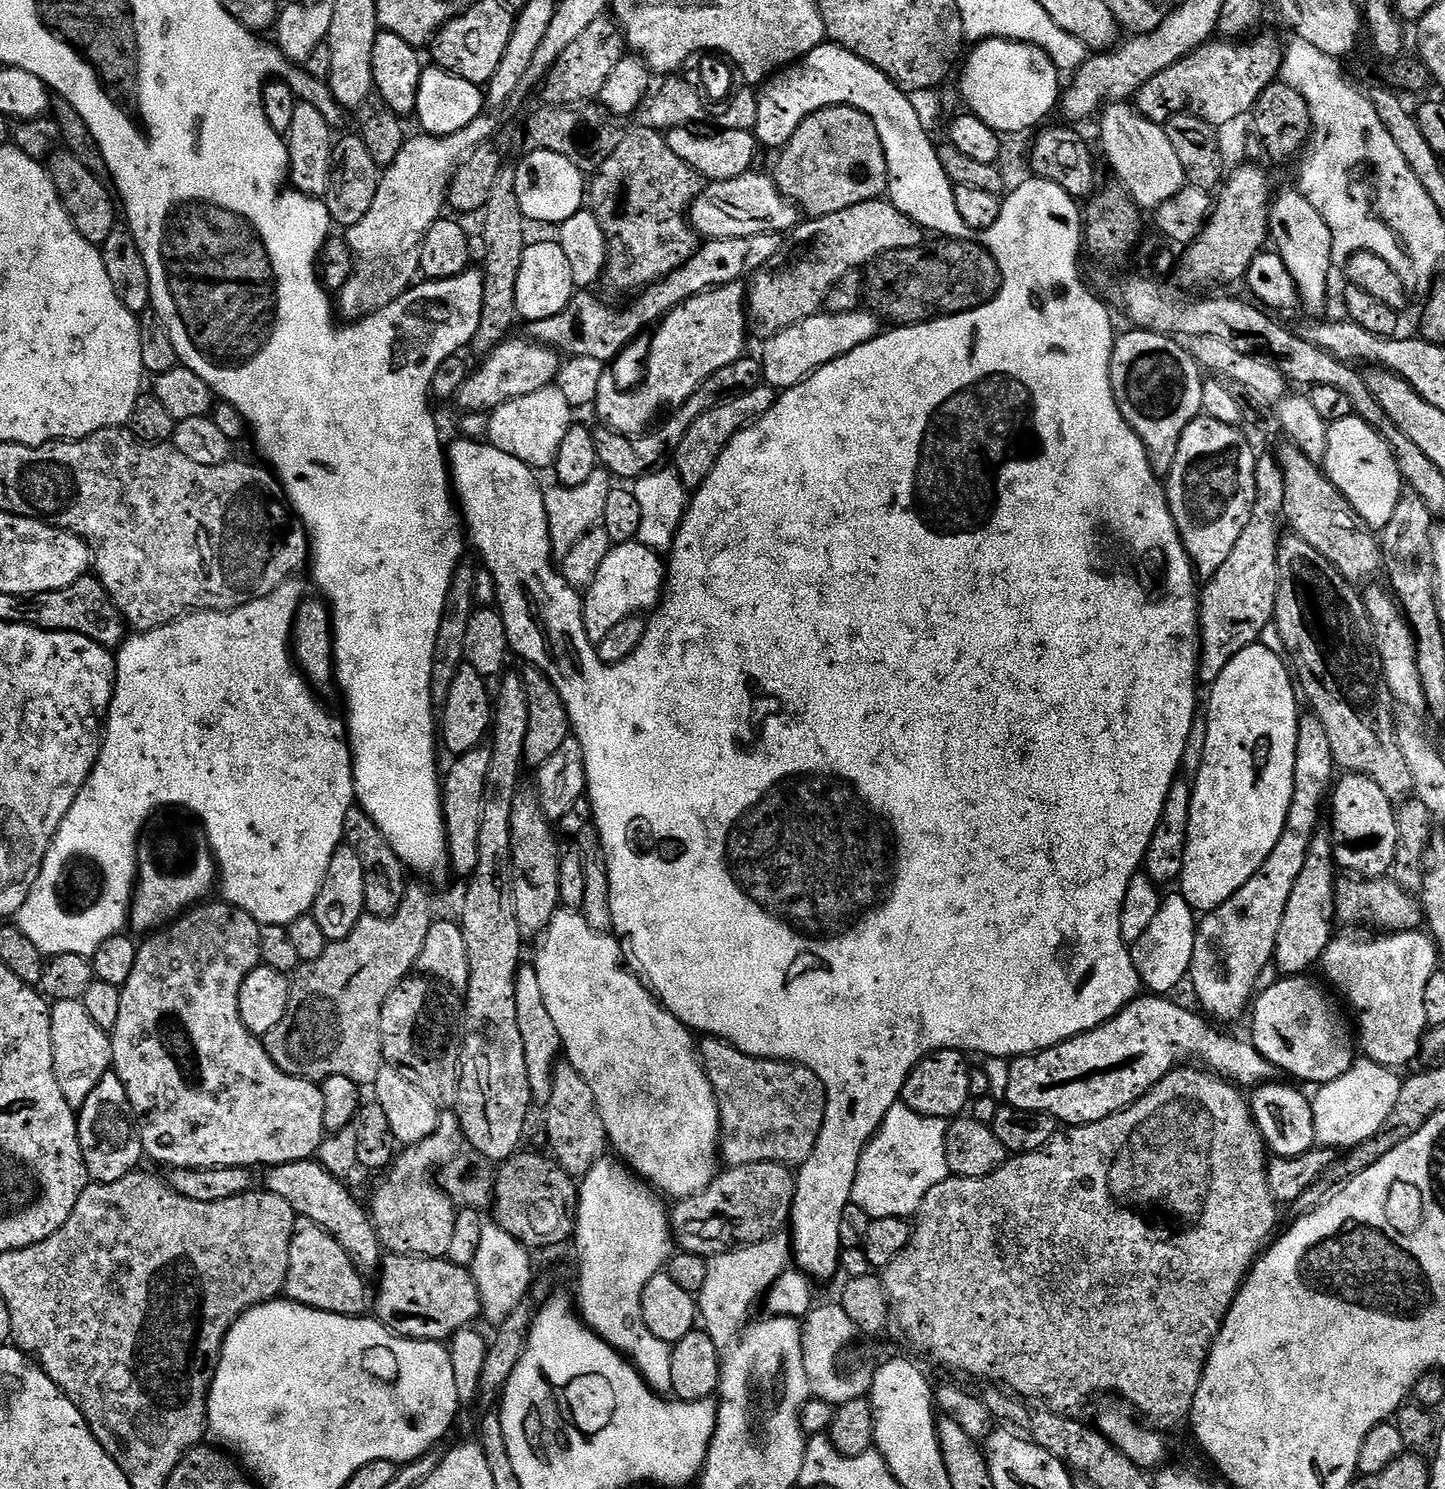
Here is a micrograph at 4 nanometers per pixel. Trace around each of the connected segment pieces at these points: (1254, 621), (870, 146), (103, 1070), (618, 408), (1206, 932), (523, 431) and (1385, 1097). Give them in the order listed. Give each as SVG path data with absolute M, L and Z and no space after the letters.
M1261 455L1256 461L1256 501L1252 503L1252 517L1242 530L1234 550L1230 550L1230 558L1222 562L1222 566L1207 581L1204 593L1200 596L1200 636L1198 635L1198 680L1201 685L1211 686L1218 674L1226 668L1226 662L1234 658L1242 650L1261 639L1263 631L1274 618L1274 596L1276 590L1276 557L1278 545L1282 539L1280 532L1281 517L1284 515L1284 486L1286 473L1272 456Z
M833 106L813 113L779 151L772 177L776 188L815 218L877 199L887 189L887 168L877 130L864 112Z
M80 1000L57 1001L50 1012L53 1077L65 1101L76 1110L111 1069L111 1037L89 1018Z
M727 284L691 296L663 317L654 331L648 342L652 354L642 388L622 392L610 380L608 372L599 382L594 408L604 420L602 422L621 435L641 435L662 408L680 407L709 376L745 355L748 339L745 285Z
M1297 751L1292 801L1284 823L1284 832L1266 862L1246 884L1225 904L1207 913L1195 925L1193 952L1187 975L1190 980L1192 978L1192 988L1201 1006L1205 1008L1203 1011L1213 1021L1236 1020L1243 1012L1245 1015L1249 1011L1259 974L1264 966L1273 961L1275 938L1282 925L1283 911L1286 910L1291 891L1307 860L1308 848L1317 835L1316 823L1320 820L1320 806L1326 802L1326 793L1330 788L1328 779L1332 776L1332 770L1334 763L1329 751Z
M551 384L538 392L511 399L491 411L487 439L496 449L518 457L534 470L549 469L555 463L558 446L573 427L572 416L573 408L569 406L561 390Z
M1360 1058L1353 1061L1346 1073L1321 1085L1310 1102L1316 1144L1333 1150L1347 1150L1373 1137L1394 1110L1401 1093L1403 1081L1395 1074L1389 1067Z

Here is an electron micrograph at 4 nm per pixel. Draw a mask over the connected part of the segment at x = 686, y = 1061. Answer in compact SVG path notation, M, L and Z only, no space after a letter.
M561 907L555 911L552 920L547 928L544 929L539 937L540 945L536 948L536 961L534 967L538 974L538 983L542 990L542 1002L545 1003L547 1013L550 1014L550 1022L554 1024L554 1030L560 1039L560 1047L567 1063L572 1065L573 1070L586 1082L590 1088L590 1094L593 1095L593 1101L596 1104L596 1112L600 1115L601 1124L608 1135L607 1143L610 1145L617 1157L631 1171L635 1172L641 1180L647 1182L657 1193L665 1197L673 1196L673 1201L679 1202L688 1196L693 1196L696 1192L706 1190L712 1185L713 1180L718 1175L716 1160L718 1164L718 1141L720 1138L720 1107L716 1104L716 1097L712 1091L712 1085L709 1084L707 1075L698 1059L694 1048L691 1048L693 1037L689 1029L685 1028L680 1021L670 1015L663 1004L659 1003L651 991L627 967L620 968L622 964L622 953L620 950L620 941L615 935L607 934L603 936L600 932L591 932L588 929L587 920L580 916L579 911Z

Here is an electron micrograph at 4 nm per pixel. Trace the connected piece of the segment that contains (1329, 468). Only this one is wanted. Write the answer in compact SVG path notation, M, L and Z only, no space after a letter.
M1355 414L1342 418L1342 422L1327 425L1326 439L1323 441L1328 453L1324 456L1324 468L1329 483L1333 484L1348 500L1348 506L1357 517L1365 520L1363 523L1369 529L1381 530L1387 526L1396 510L1398 497L1396 497L1396 484L1398 485L1398 469L1396 456L1391 446L1384 440L1376 429L1371 428L1361 416Z

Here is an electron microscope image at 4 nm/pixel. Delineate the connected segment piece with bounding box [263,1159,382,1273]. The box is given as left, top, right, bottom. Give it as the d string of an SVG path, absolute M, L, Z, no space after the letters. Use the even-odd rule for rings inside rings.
M313 1159L278 1164L267 1169L263 1187L277 1200L283 1202L297 1217L311 1222L329 1232L346 1250L353 1264L365 1273L375 1273L382 1263L382 1245L376 1237L376 1226L369 1213L348 1193L343 1179L331 1176ZM368 1271L368 1272L367 1272Z

